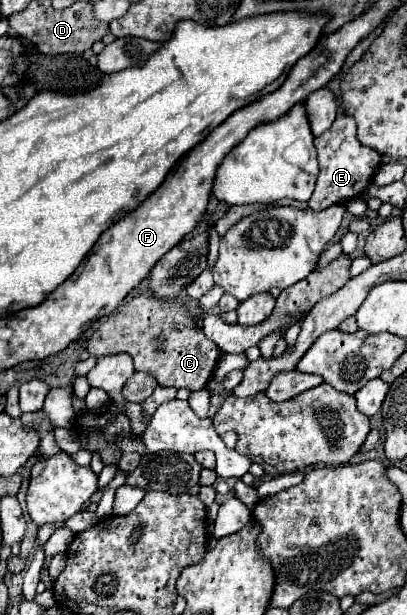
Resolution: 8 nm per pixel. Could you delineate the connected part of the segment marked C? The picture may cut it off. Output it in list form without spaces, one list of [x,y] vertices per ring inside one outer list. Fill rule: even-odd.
[[[142,294],[122,304],[100,324],[88,340],[88,352],[94,356],[128,352],[134,358],[136,372],[152,374],[160,386],[200,390],[214,376],[220,350],[204,336],[204,332],[196,330],[192,312],[188,312],[186,304],[156,300]],[[156,340],[162,342],[160,348],[156,346]]]

